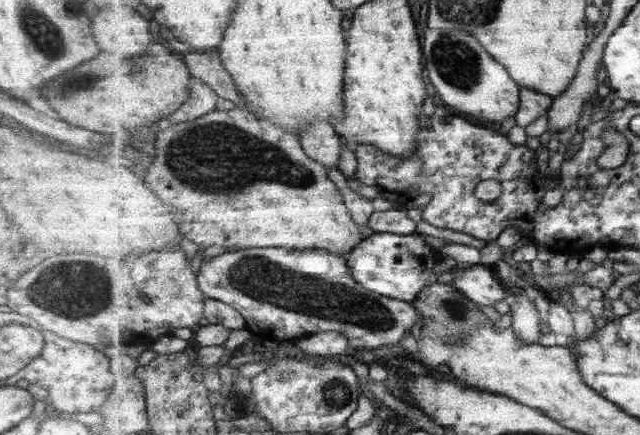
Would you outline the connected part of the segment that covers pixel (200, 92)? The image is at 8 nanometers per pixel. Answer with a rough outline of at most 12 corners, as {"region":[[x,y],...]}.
{"region":[[193,78],[190,99],[168,117],[172,124],[216,110],[220,96]]}

